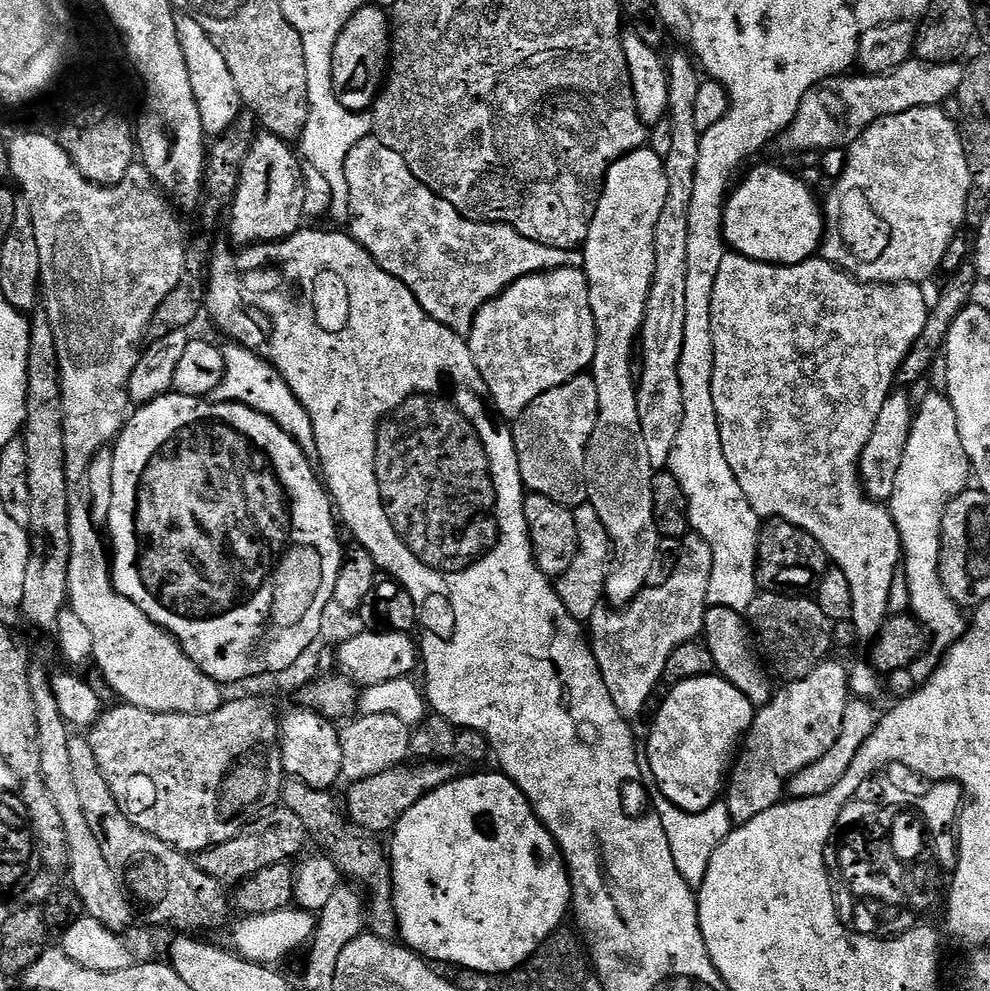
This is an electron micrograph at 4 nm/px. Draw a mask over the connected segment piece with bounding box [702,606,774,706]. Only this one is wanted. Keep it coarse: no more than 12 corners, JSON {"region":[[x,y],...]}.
{"region":[[709,607],[702,639],[716,672],[755,706],[773,677],[741,613]]}

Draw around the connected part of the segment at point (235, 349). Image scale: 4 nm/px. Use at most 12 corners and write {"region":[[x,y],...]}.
{"region":[[242,345],[222,348],[220,402],[270,418],[319,461],[314,422],[282,374]]}

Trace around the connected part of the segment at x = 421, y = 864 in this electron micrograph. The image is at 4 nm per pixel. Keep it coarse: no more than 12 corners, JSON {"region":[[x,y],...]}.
{"region":[[499,771],[390,839],[398,936],[509,972],[569,915],[556,839]]}

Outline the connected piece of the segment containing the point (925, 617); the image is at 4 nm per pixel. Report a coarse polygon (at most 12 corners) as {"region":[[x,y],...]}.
{"region":[[954,406],[915,409],[890,501],[926,683],[969,621],[940,577],[944,508],[970,484]]}

